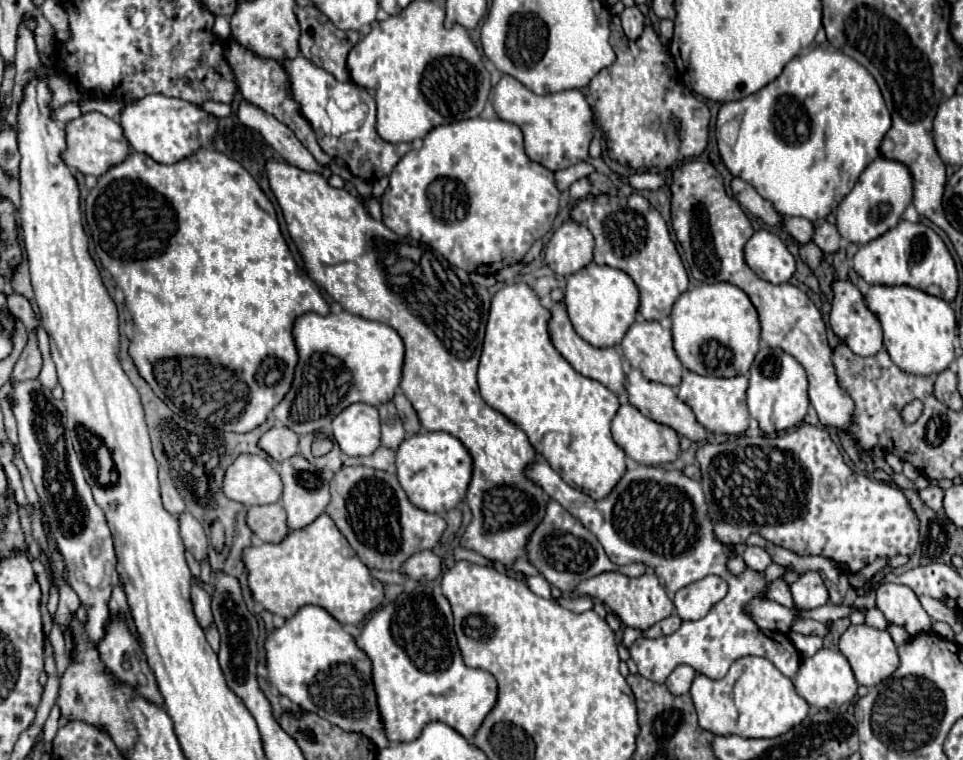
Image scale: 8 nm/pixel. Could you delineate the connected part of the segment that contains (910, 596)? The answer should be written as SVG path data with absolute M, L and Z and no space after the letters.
M880 585L880 589L876 591L876 607L884 613L888 625L900 625L910 635L932 629L928 613L922 609L914 591L906 585Z

